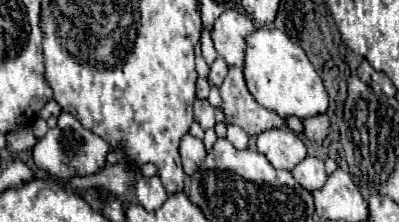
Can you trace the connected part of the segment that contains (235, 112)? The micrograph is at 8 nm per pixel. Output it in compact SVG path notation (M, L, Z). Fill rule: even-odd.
M230 67L220 87L222 111L226 125L238 125L248 135L260 135L268 129L286 129L286 121L270 109L264 109L246 89L240 67Z

